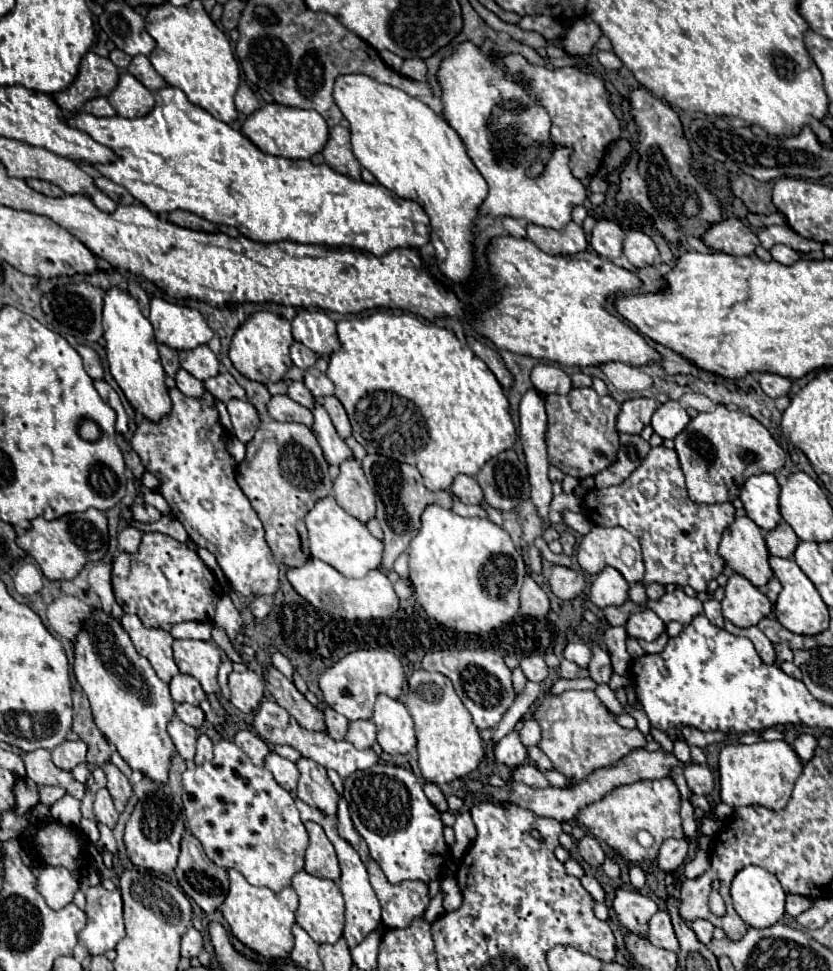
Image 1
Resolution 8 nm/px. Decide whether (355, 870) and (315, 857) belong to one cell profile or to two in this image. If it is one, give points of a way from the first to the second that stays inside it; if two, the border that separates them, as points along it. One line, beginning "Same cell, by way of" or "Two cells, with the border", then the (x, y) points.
Two cells, with the border (304, 822), (315, 821), (318, 825), (321, 825), (328, 839), (332, 842), (341, 871), (338, 883)

